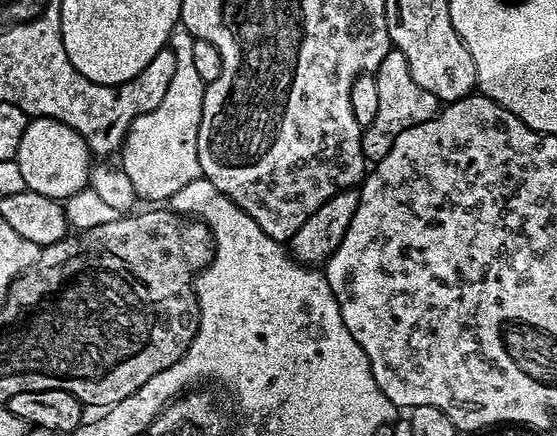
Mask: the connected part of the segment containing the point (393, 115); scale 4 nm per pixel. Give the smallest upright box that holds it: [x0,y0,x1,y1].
[361,47,439,162]

